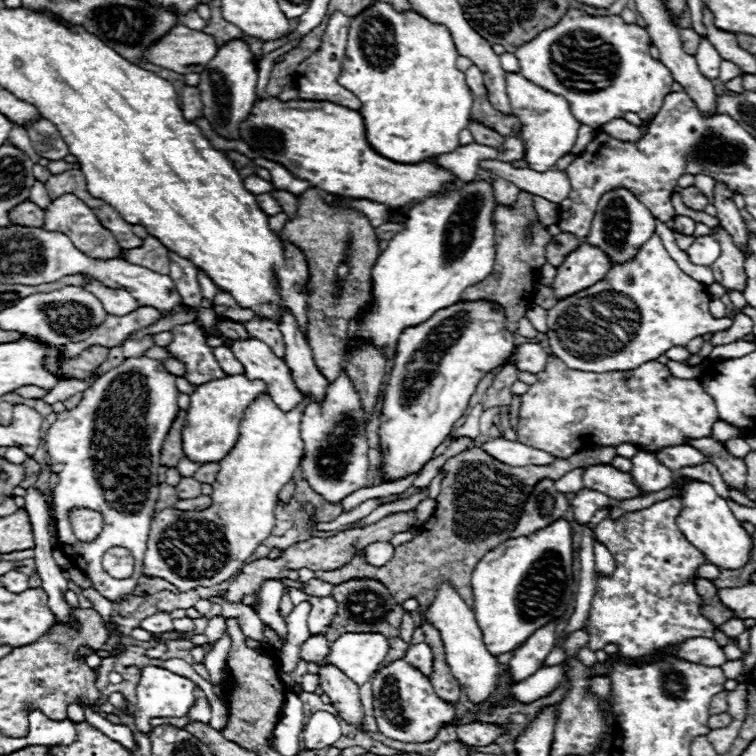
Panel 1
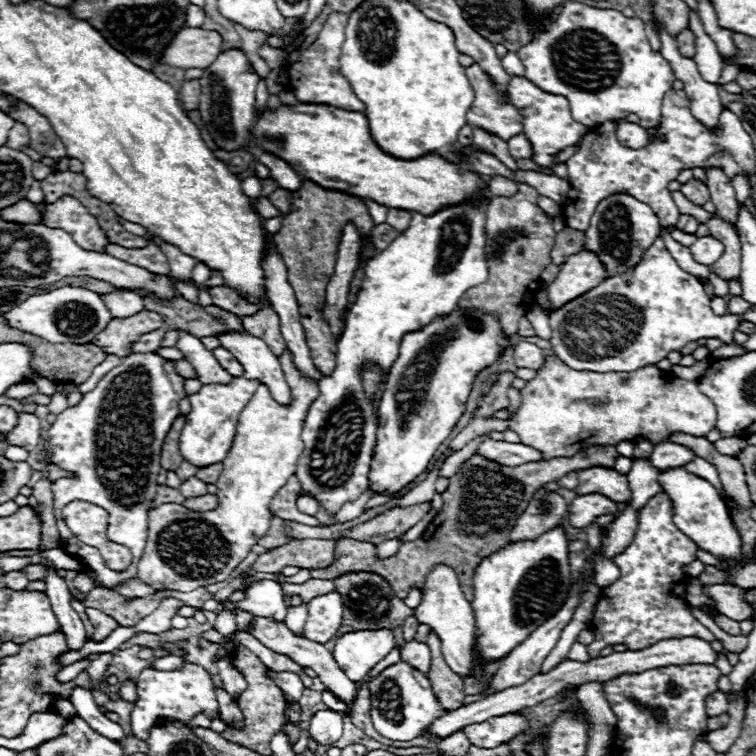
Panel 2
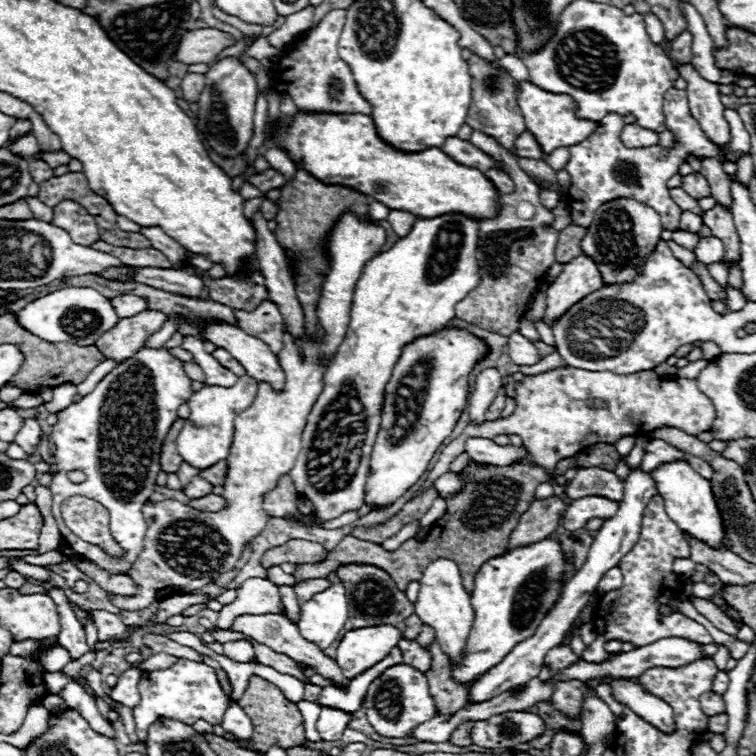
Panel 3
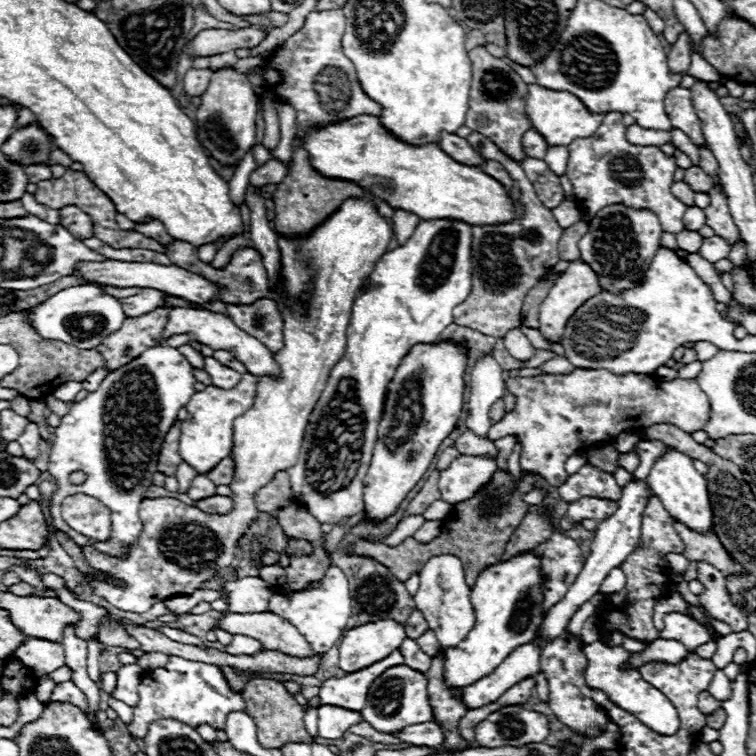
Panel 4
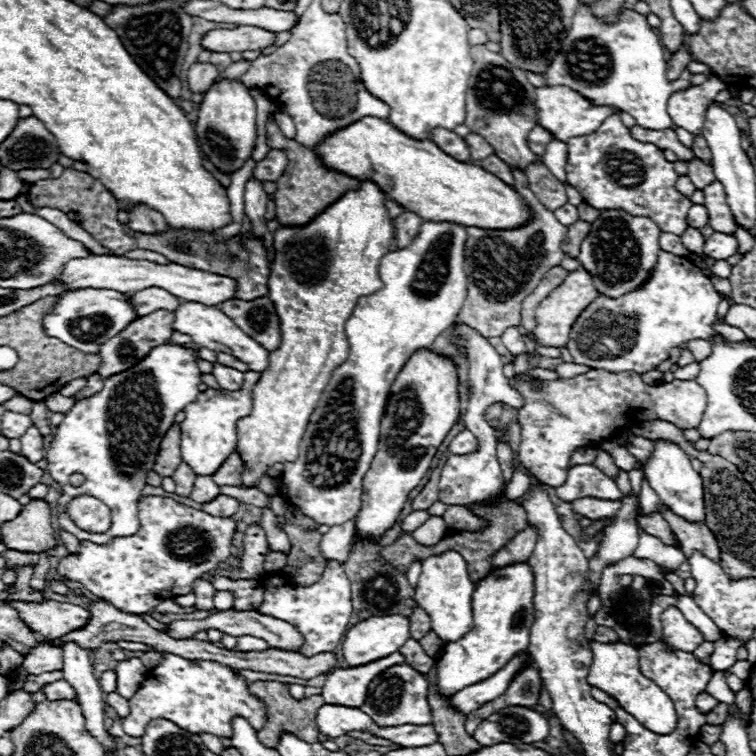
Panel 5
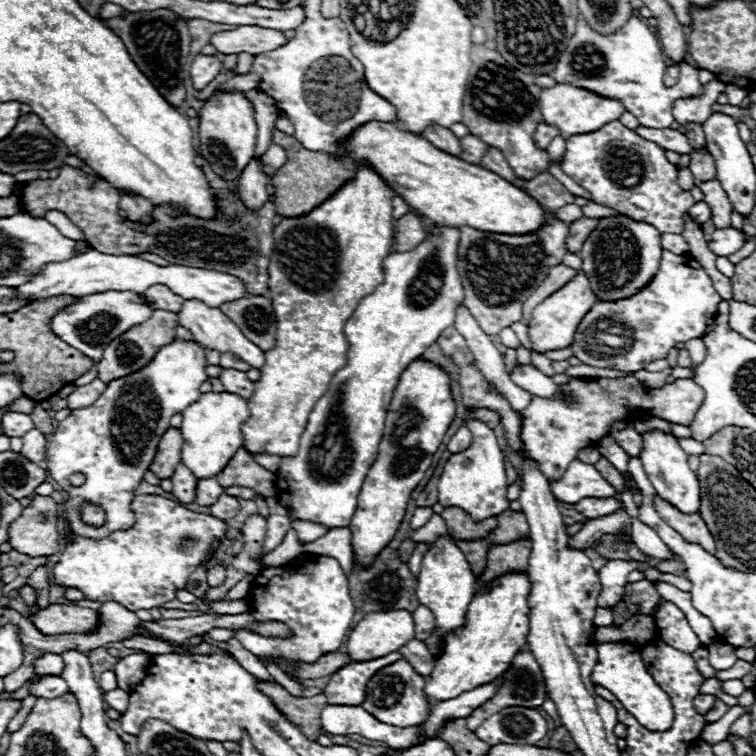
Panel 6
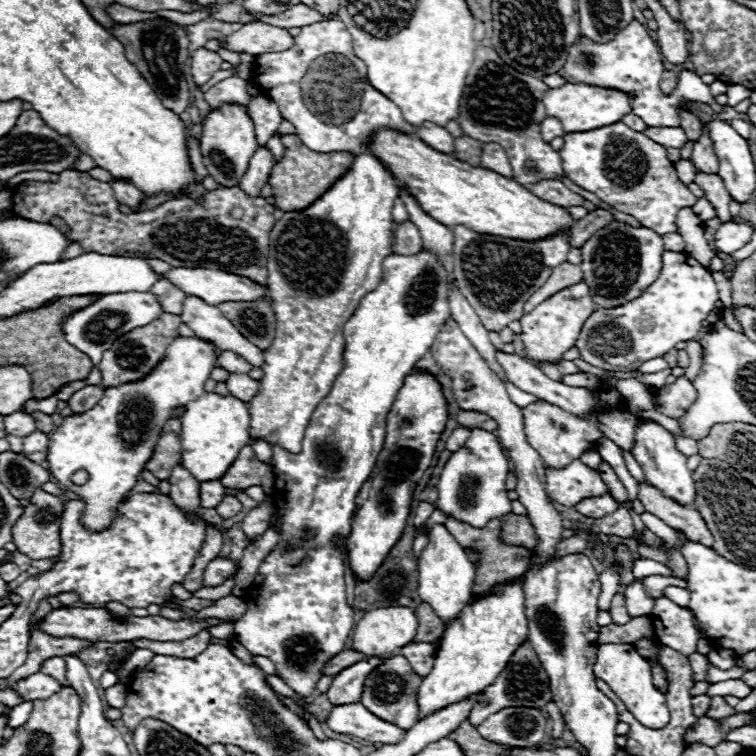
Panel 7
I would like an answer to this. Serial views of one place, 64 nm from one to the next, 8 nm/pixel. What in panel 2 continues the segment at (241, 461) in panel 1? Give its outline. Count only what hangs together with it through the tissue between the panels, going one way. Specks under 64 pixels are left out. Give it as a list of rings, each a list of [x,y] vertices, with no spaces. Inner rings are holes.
[[[288,350],[280,356],[280,362],[284,364],[294,402],[290,406],[280,406],[266,386],[256,390],[252,404],[240,414],[236,440],[222,460],[224,472],[216,482],[220,506],[208,512],[196,512],[194,516],[182,516],[182,504],[162,504],[148,512],[146,552],[138,564],[138,578],[146,584],[154,584],[162,590],[190,592],[222,582],[248,556],[252,546],[268,534],[272,524],[270,502],[296,472],[296,462],[304,450],[300,440],[302,424],[308,406],[320,394],[318,386],[304,380],[294,368]]]

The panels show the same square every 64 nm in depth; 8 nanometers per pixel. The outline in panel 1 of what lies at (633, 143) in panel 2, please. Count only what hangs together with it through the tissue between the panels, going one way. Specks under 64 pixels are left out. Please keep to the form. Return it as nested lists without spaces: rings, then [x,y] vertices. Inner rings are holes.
[[[610,120],[608,124],[602,124],[600,130],[618,140],[640,140],[642,138],[642,130],[638,126],[628,124],[626,120]]]

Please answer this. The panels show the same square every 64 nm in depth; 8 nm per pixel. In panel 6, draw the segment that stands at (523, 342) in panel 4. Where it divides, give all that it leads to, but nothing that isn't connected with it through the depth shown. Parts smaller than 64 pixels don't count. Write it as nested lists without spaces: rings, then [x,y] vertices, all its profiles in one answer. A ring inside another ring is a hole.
[[[504,328],[500,332],[500,340],[502,340],[502,344],[506,348],[514,348],[516,350],[520,346],[520,340],[518,340],[518,336],[516,336],[516,332],[512,328]]]

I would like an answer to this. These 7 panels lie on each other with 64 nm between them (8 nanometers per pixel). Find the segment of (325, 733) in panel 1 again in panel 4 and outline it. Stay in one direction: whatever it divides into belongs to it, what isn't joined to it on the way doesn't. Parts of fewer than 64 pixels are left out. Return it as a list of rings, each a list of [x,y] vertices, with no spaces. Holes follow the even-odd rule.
[[[320,706],[318,710],[318,732],[322,738],[338,740],[342,734],[360,720],[360,712],[338,708],[338,706]]]

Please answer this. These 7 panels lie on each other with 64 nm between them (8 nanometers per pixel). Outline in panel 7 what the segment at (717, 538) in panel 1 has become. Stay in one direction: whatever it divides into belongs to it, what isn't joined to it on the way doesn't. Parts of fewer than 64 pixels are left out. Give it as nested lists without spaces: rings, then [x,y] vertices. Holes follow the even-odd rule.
[[[638,424],[636,426],[636,446],[632,450],[634,458],[642,466],[648,482],[658,488],[666,498],[678,502],[680,506],[694,506],[696,500],[696,484],[692,480],[692,472],[686,466],[686,456],[676,450],[676,438],[662,428],[660,424]]]

